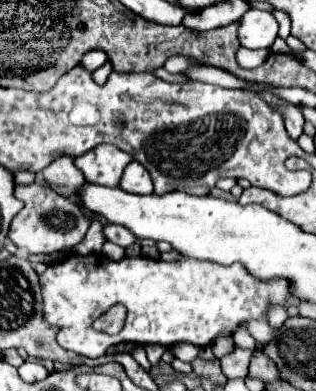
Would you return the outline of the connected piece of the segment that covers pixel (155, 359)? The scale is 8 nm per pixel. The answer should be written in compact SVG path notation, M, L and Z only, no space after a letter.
M145 345L144 348L147 354L147 358L152 365L158 364L162 355L167 350L166 347L161 345Z

